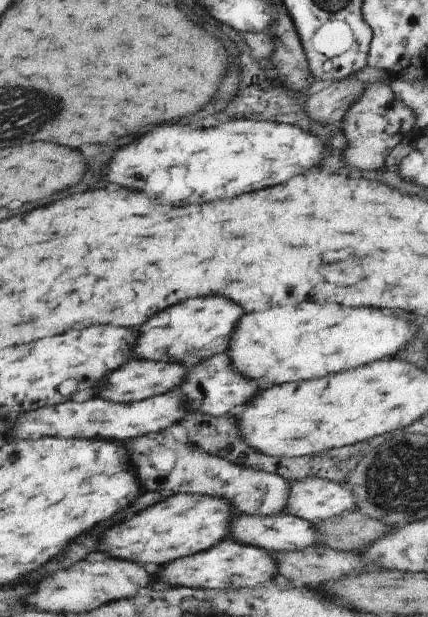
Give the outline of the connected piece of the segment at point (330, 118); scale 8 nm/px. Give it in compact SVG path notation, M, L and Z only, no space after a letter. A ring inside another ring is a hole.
M366 65L360 72L352 75L341 81L334 81L327 88L324 88L311 96L305 98L302 110L309 116L309 118L321 125L339 125L345 110L357 100L357 96L362 92L363 88L368 83L375 83L376 81L390 80L386 72L379 69L374 69Z

